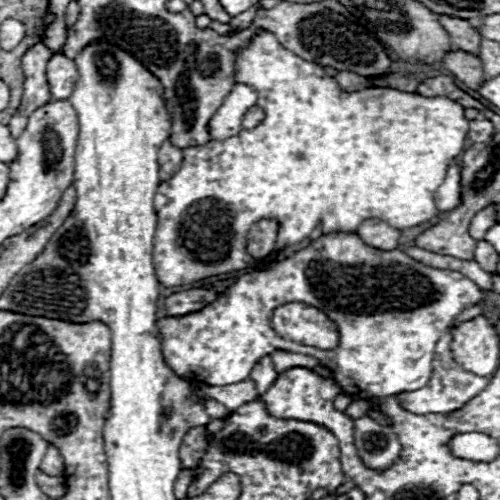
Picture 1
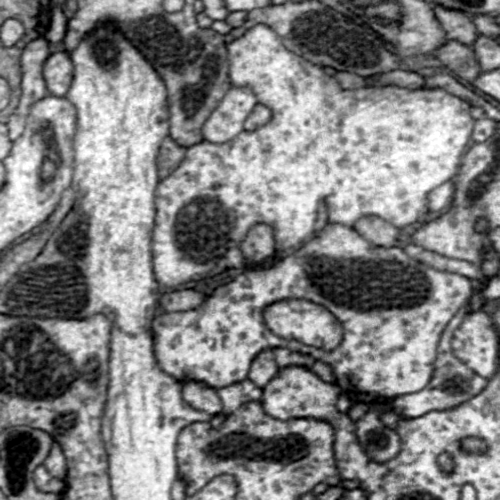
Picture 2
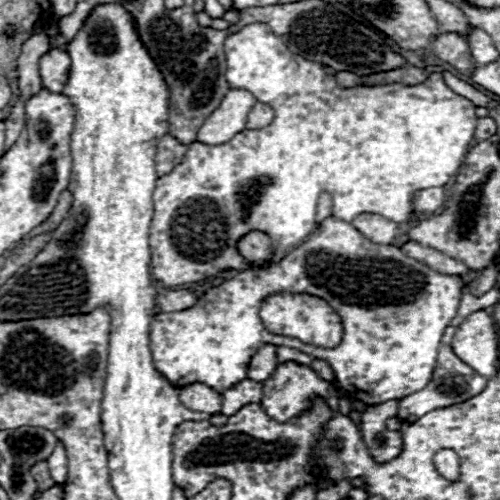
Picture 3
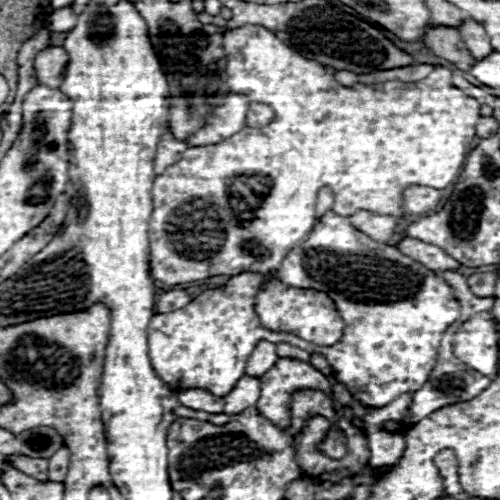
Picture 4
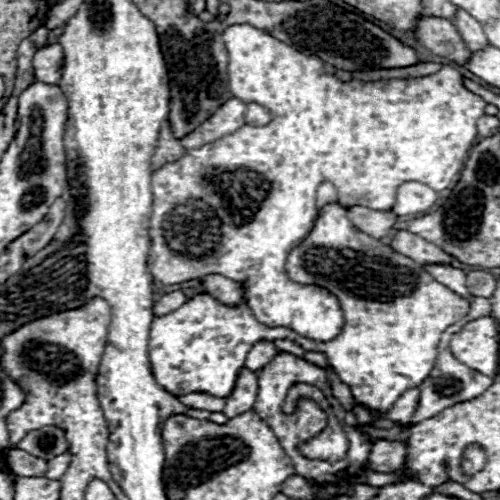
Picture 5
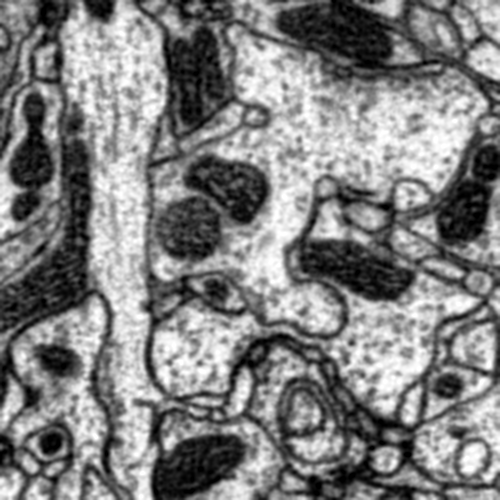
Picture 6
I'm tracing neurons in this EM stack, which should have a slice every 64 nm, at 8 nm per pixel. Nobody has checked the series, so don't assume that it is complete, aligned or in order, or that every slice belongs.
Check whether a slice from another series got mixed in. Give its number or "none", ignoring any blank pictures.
none

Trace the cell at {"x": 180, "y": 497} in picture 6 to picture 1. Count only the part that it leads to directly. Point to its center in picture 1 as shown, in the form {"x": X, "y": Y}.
{"x": 281, "y": 462}

